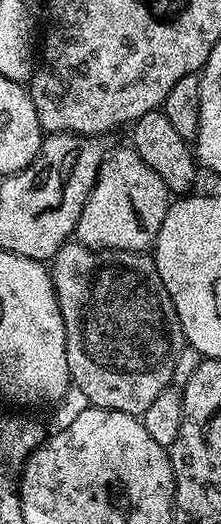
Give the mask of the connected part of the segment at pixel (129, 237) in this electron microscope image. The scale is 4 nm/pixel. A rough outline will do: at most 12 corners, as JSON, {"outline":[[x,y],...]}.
{"outline":[[136,149],[112,150],[79,215],[98,251],[152,250],[170,204]]}

